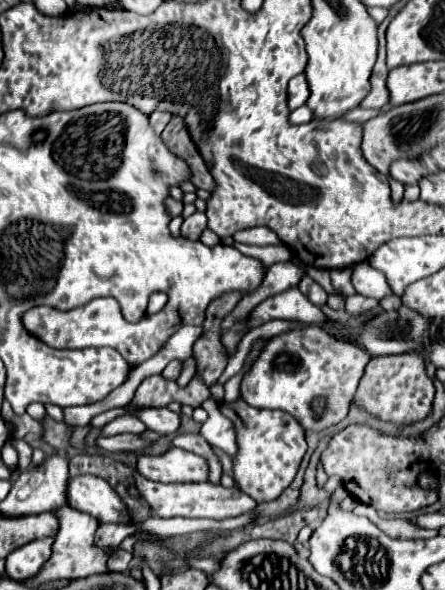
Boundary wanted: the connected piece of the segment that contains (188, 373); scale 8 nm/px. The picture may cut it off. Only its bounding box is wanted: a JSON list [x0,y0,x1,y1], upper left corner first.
[176,357,196,387]

